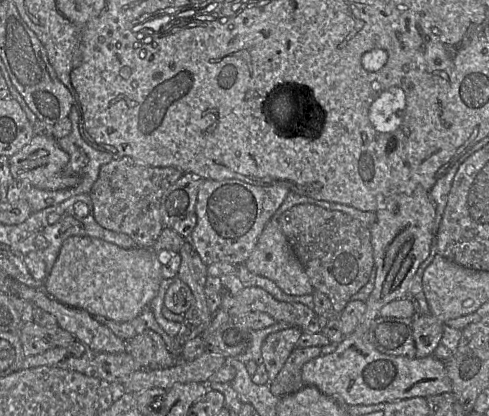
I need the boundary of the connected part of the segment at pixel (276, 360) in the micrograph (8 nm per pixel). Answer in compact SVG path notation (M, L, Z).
M290 327L268 335L261 348L261 363L265 366L269 385L274 381L283 368L286 360L296 348L296 343L301 337L303 330Z

